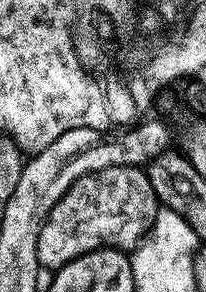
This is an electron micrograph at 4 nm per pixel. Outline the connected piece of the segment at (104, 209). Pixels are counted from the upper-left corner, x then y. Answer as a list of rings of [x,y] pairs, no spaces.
[[[110,165],[76,179],[42,224],[38,249],[41,268],[57,271],[69,261],[103,247],[137,249],[153,229],[160,208],[151,174],[145,171],[137,165]]]

